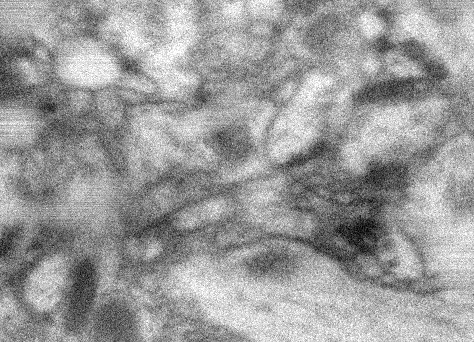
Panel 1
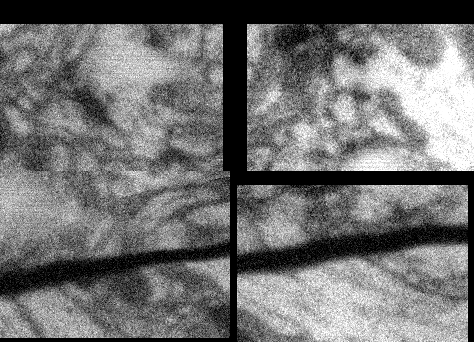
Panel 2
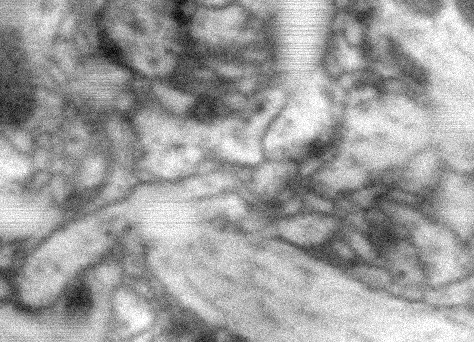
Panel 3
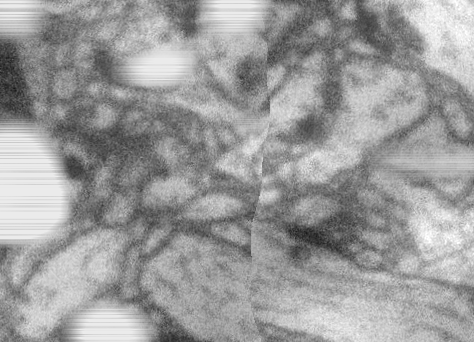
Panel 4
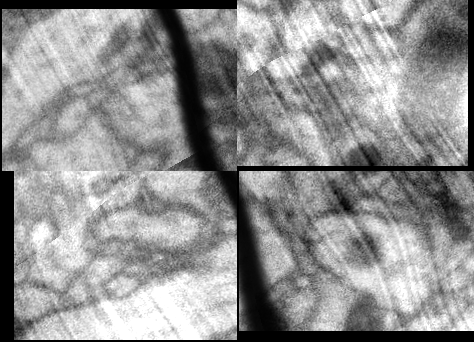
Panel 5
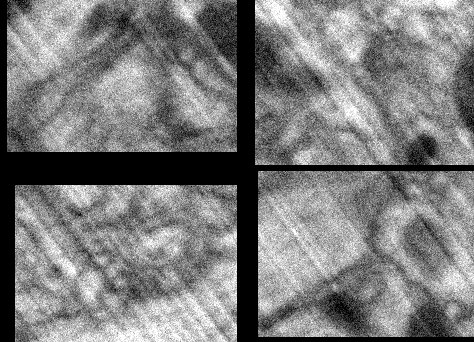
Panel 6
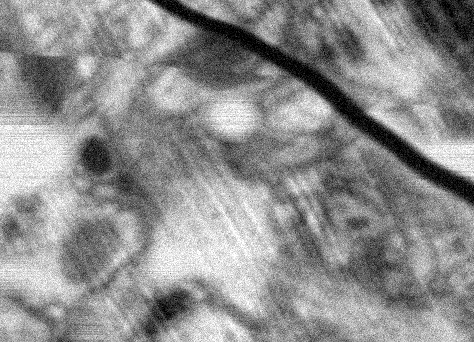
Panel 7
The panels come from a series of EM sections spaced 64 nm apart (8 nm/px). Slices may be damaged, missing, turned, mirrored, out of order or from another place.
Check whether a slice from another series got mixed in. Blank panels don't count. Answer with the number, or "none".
none

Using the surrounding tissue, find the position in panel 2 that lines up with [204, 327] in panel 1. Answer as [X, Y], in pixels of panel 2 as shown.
[222, 292]

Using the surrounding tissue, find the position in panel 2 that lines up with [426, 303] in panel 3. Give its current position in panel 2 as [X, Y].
[444, 292]

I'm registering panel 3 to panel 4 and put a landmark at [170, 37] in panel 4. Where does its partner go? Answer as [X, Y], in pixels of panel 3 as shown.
[160, 20]

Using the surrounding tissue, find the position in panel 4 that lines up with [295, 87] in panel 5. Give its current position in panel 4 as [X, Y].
[139, 98]

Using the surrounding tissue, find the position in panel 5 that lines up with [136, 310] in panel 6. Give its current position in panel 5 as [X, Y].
[150, 295]

